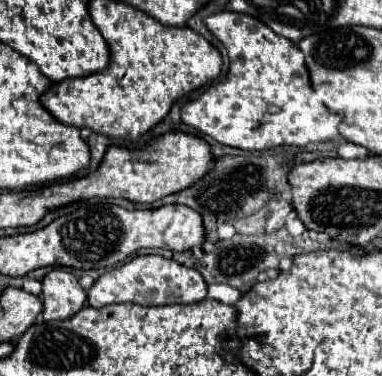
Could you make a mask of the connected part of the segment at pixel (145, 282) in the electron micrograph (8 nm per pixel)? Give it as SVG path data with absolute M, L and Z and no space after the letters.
M138 255L132 261L100 275L88 289L90 307L106 307L112 303L138 303L144 307L166 303L196 303L206 299L206 283L196 269L178 265L160 255Z

